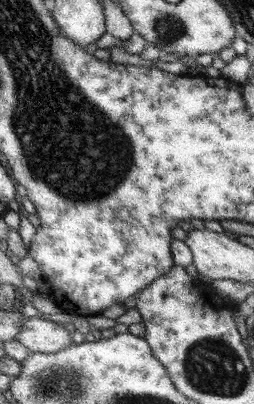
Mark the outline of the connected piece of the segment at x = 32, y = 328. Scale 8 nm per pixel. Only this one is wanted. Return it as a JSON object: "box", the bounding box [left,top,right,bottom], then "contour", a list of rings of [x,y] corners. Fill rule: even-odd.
{"box":[16,317,73,354],"contour":[[[24,317],[23,331],[17,335],[16,341],[29,349],[31,354],[52,354],[73,345],[70,326],[46,321],[40,317]]]}

